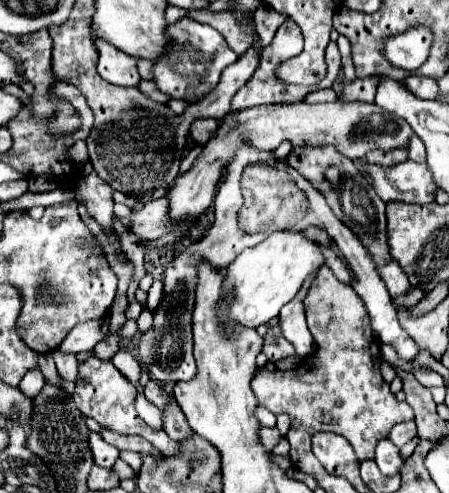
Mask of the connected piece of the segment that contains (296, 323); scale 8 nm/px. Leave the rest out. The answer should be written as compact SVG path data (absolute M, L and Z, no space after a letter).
M319 270L313 272L303 283L303 288L299 290L293 302L285 304L281 308L279 314L279 328L283 332L283 336L295 346L295 350L299 352L299 356L309 356L315 348L313 336L305 324L305 310L303 310L303 298L305 298L305 288L309 288L309 284L316 278Z

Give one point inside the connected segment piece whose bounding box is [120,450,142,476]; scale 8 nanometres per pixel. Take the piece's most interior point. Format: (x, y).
(132, 458)

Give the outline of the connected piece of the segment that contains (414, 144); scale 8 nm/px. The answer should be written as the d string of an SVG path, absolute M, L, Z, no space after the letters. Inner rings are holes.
M413 134L409 138L409 158L413 158L415 162L425 162L425 146L417 138L417 134Z

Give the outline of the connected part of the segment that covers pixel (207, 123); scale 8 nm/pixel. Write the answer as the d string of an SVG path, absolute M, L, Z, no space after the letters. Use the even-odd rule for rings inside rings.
M199 118L191 124L191 138L199 144L207 144L217 134L219 122L215 118Z

